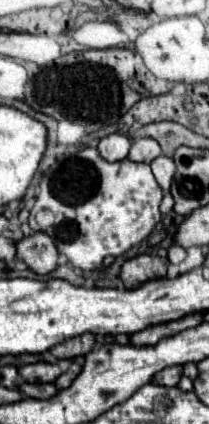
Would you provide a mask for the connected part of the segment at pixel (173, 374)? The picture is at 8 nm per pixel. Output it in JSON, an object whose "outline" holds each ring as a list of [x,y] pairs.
{"outline":[[[170,366],[170,368],[164,368],[162,372],[158,372],[152,378],[152,384],[158,384],[158,386],[176,386],[180,376],[182,376],[182,366]]]}

